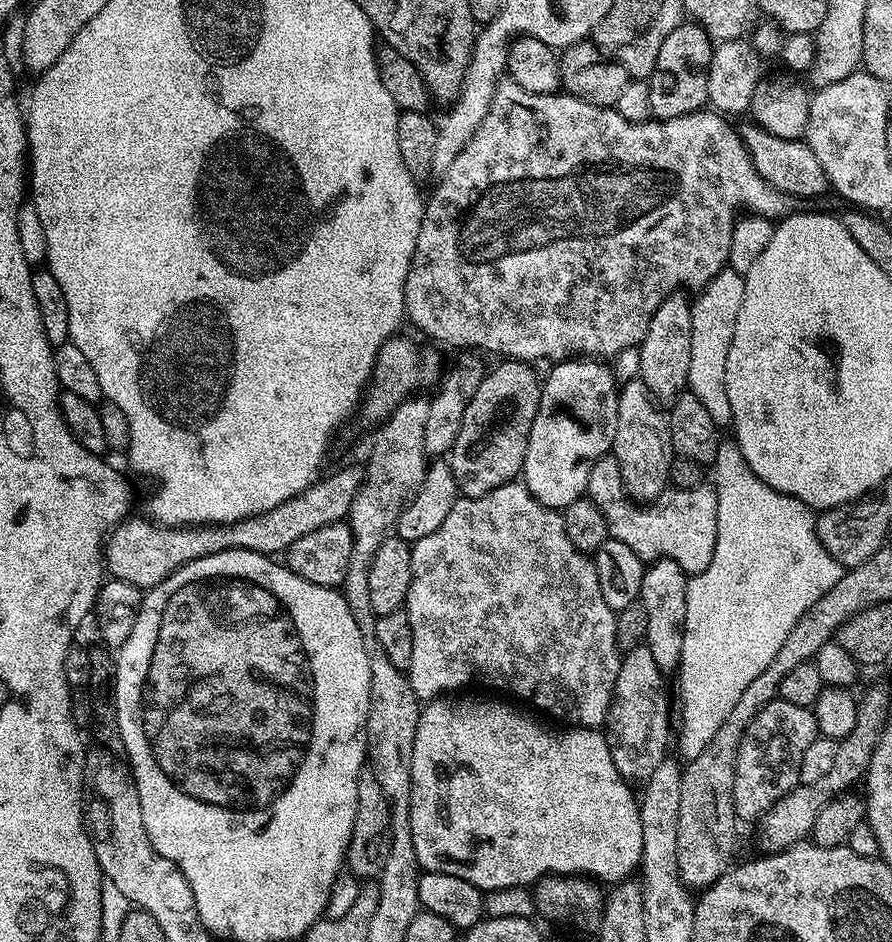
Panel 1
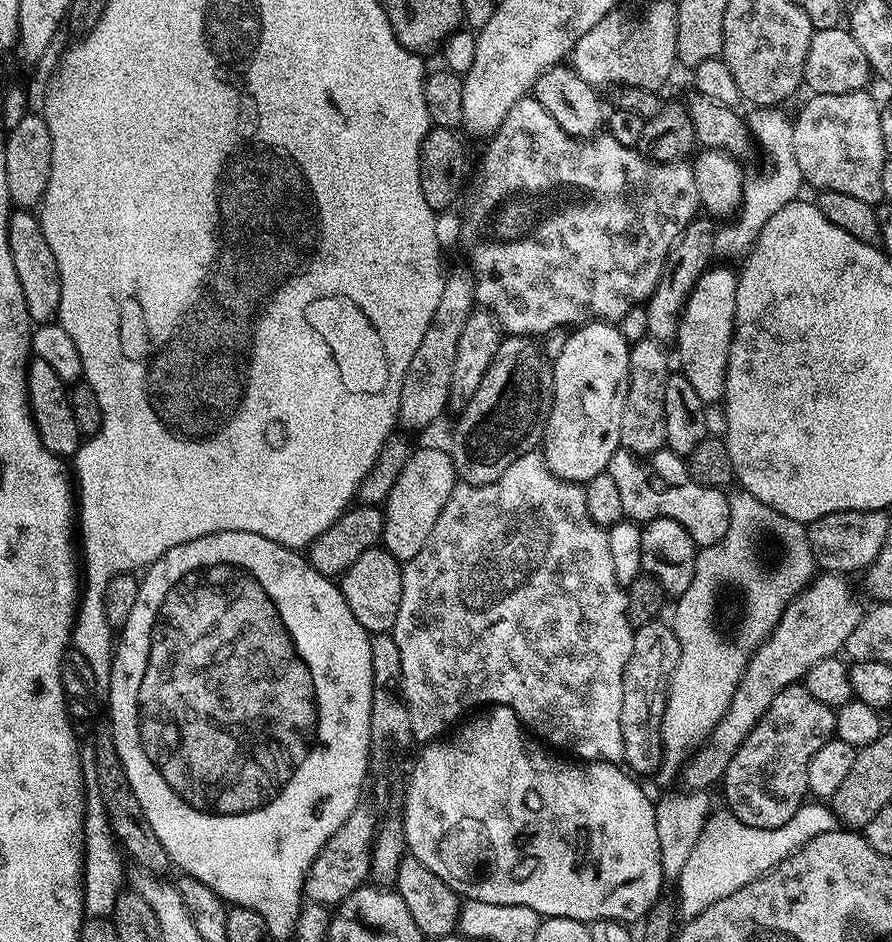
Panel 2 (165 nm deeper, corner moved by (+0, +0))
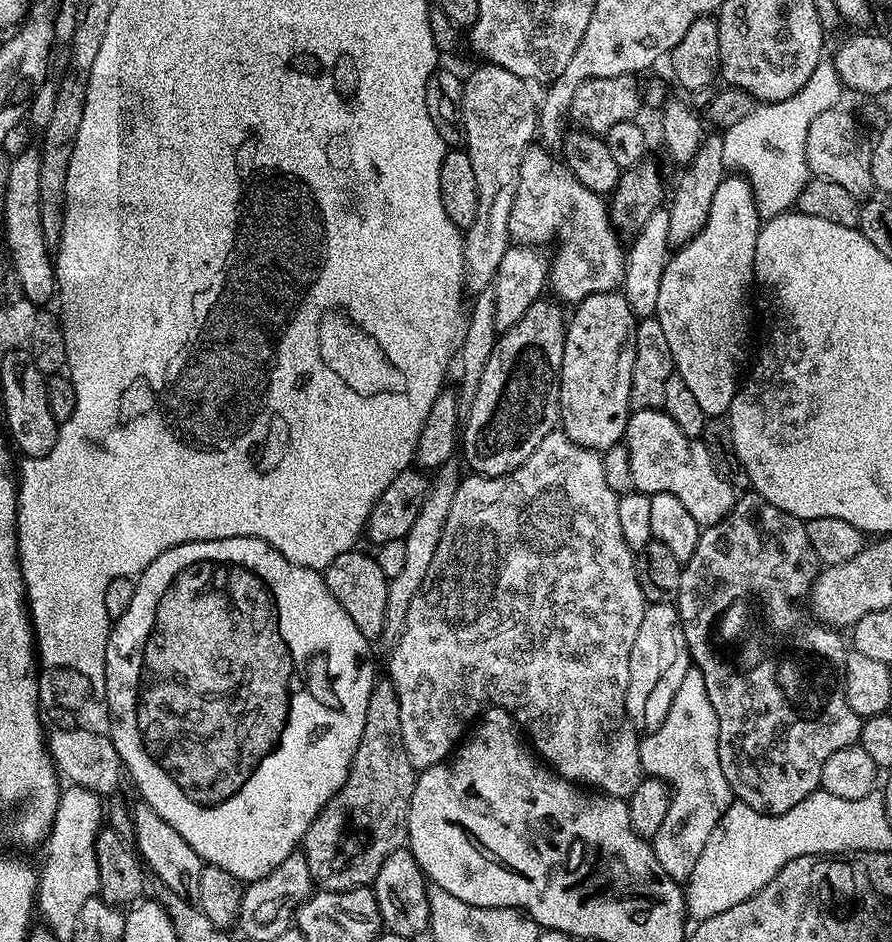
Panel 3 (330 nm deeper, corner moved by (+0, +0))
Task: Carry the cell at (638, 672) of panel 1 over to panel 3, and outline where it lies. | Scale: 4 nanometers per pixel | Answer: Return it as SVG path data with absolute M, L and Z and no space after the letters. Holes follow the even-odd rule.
M675 603L648 604L642 614L642 626L638 626L638 635L634 638L634 650L630 650L630 682L624 703L628 721L637 733L653 732L666 722L670 702L674 702L674 694L678 694L678 686L682 686L682 678L686 678L693 664L680 609Z

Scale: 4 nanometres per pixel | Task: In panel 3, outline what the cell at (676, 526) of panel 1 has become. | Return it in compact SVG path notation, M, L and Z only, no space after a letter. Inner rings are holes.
M638 408L628 417L628 425L624 431L623 444L628 447L630 454L630 478L633 489L637 492L645 492L648 496L654 494L674 494L686 510L690 510L691 516L701 525L717 524L736 504L738 493L735 488L714 470L714 462L710 462L710 454L706 454L706 446L695 436L682 434L678 430L674 418L670 418L659 408Z

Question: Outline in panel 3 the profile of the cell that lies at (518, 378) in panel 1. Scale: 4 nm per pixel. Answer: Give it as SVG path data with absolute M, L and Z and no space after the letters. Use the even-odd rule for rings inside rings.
M541 298L532 303L530 310L526 310L514 326L497 335L490 362L486 362L486 370L482 370L470 414L462 424L463 463L468 463L475 475L505 476L513 472L526 462L526 458L530 458L530 454L534 454L534 450L538 450L538 442L542 442L546 434L557 431L560 422L560 367L566 327L566 312L564 316L563 310L555 299Z

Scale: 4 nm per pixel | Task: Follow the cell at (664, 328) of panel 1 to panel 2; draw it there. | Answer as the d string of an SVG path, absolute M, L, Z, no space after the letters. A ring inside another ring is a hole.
M711 219L691 220L684 227L684 233L676 240L676 244L668 251L668 260L664 263L664 269L658 278L658 286L646 301L646 322L648 336L651 339L661 342L675 341L676 331L680 325L680 311L688 301L698 278L702 278L702 274L708 271L713 263L716 229L717 225Z

